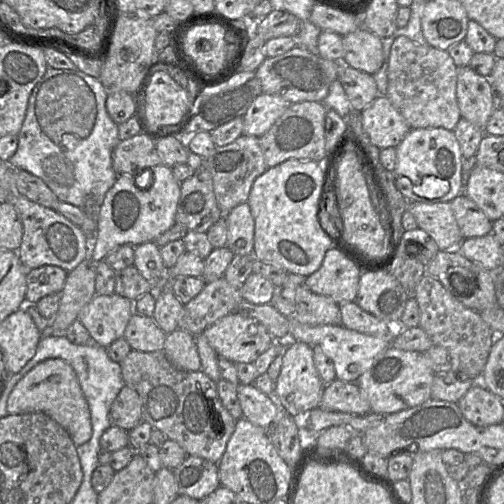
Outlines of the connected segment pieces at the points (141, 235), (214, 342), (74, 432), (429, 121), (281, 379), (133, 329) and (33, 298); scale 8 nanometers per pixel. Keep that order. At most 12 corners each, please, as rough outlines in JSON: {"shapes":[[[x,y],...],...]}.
{"shapes":[[[162,163],[140,189],[122,173],[105,194],[91,242],[104,260],[176,223],[181,182]],[[230,313],[202,334],[233,363],[253,363],[274,342],[268,329]],[[59,358],[15,385],[9,414],[47,414],[76,447],[92,436],[76,373]],[[397,37],[386,97],[411,129],[461,118],[447,51]],[[313,347],[283,351],[273,397],[292,417],[320,405]],[[134,312],[124,339],[132,350],[164,350],[166,335],[152,316]],[[56,265],[28,269],[26,303],[60,293],[68,272]]]}

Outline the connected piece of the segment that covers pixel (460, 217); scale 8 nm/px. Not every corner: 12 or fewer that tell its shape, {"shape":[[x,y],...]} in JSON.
{"shape":[[465,194],[451,201],[464,239],[492,233],[483,211]]}

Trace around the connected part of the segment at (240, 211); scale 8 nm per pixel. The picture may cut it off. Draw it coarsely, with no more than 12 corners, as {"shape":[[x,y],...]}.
{"shape":[[247,202],[226,216],[227,247],[251,255],[255,221]]}

